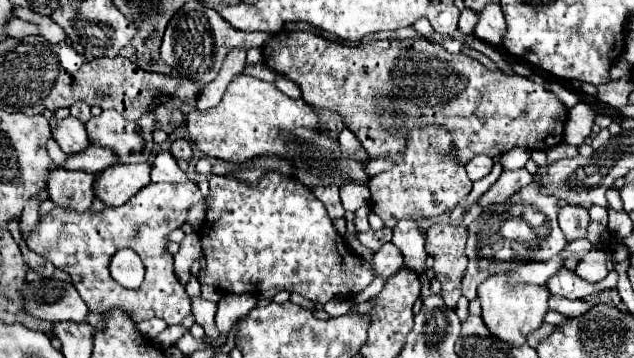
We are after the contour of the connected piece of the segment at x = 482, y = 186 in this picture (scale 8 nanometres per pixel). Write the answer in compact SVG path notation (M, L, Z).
M493 165L493 171L487 175L487 177L483 177L481 181L477 181L477 183L473 183L473 191L469 193L469 197L467 197L467 205L473 205L497 179L499 179L499 175L501 175L501 171L503 171L503 165Z

